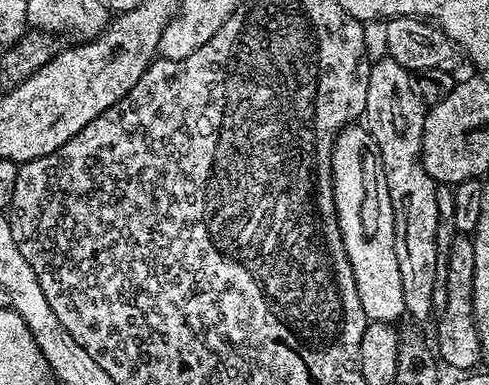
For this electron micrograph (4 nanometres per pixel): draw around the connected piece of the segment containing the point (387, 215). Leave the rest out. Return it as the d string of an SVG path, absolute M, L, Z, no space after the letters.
M350 124L333 140L333 199L337 209L337 223L339 232L343 236L343 248L347 252L347 260L351 260L351 272L355 272L355 288L359 288L359 301L363 304L363 312L369 322L392 322L398 321L397 317L405 314L403 304L403 279L399 276L399 260L395 257L395 228L393 227L393 209L391 208L391 196L387 192L387 180L381 163L381 153L375 144L375 140L369 135L368 129L361 124Z

